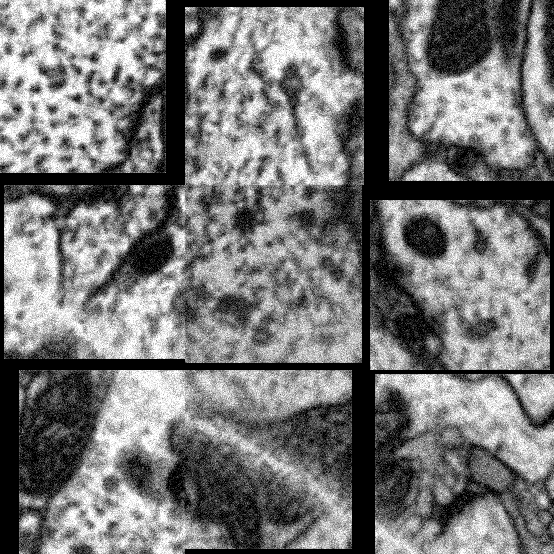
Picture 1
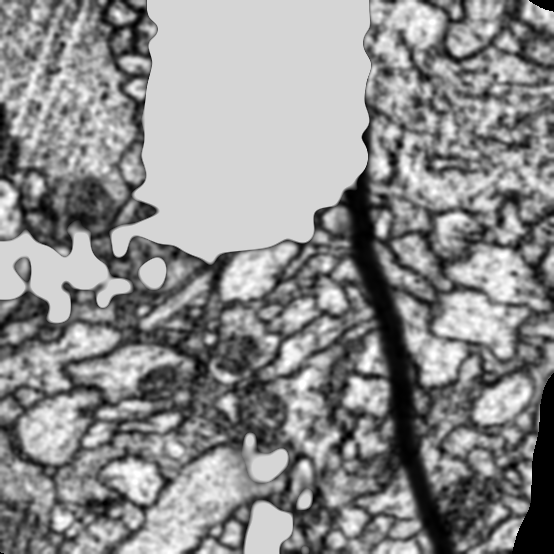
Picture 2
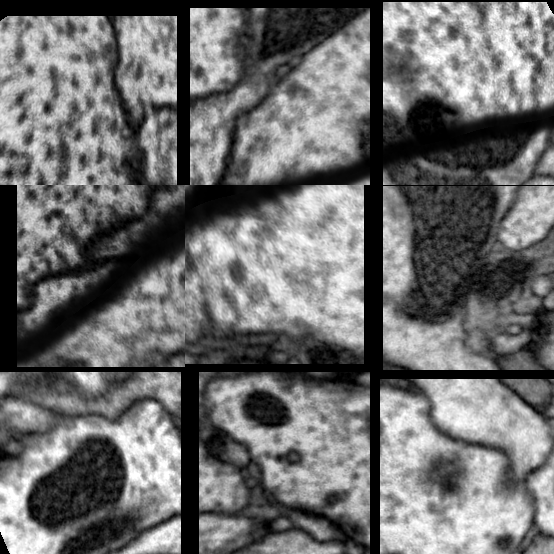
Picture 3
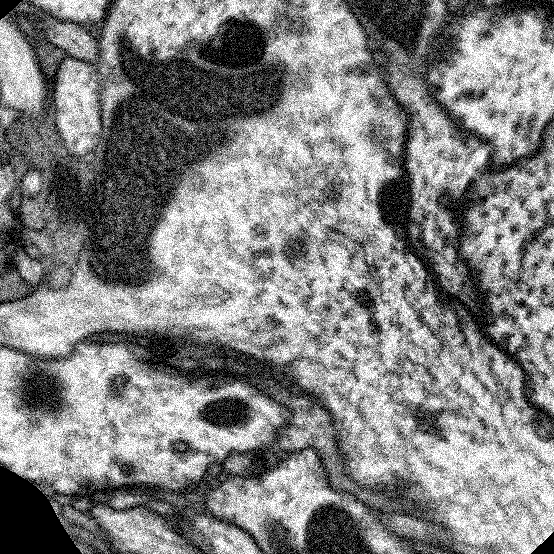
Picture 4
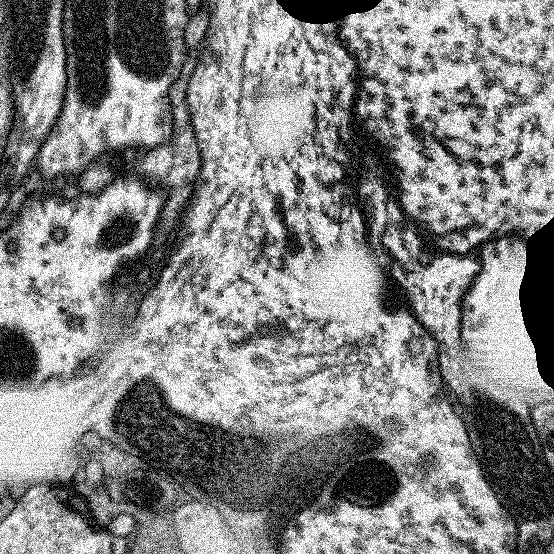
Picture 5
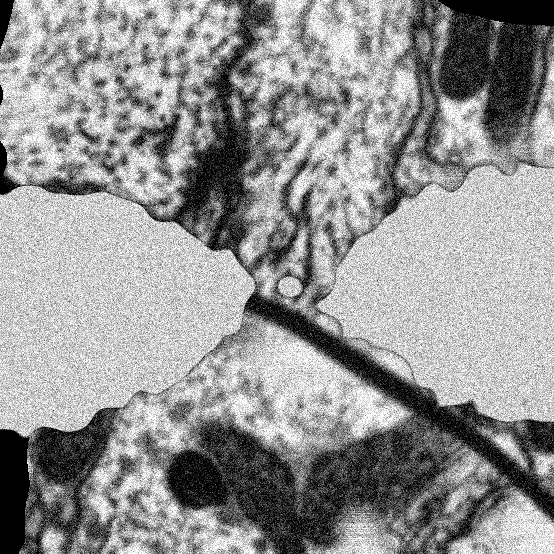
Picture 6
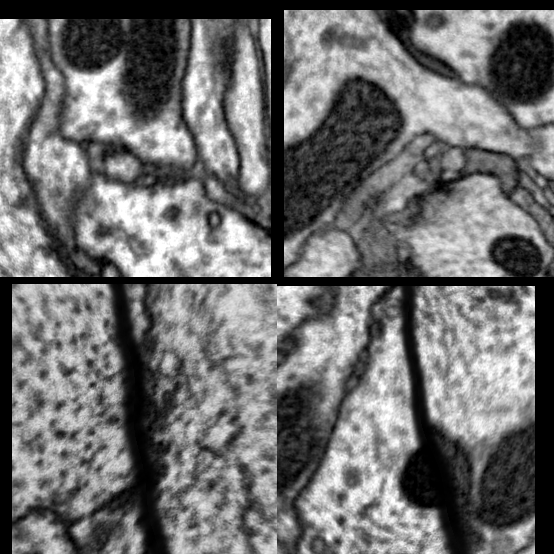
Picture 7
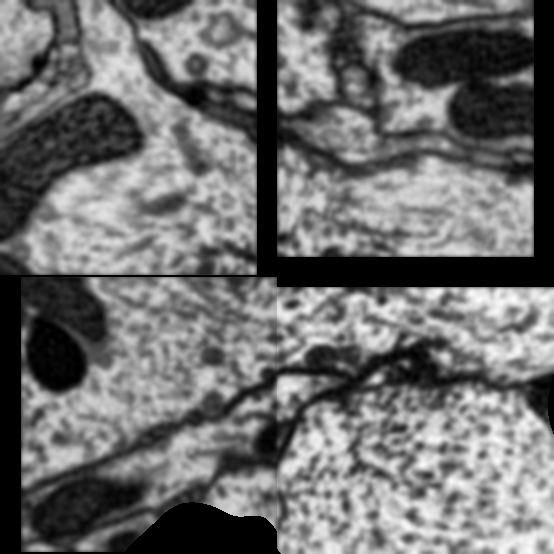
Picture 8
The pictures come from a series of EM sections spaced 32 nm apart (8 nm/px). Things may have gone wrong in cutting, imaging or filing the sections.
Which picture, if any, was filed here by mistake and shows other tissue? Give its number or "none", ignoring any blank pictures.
2

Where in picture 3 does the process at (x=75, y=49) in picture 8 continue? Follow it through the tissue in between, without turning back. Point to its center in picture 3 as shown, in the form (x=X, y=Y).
(x=503, y=343)

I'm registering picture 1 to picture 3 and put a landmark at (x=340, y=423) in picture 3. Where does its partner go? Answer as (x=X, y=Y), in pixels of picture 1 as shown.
(x=463, y=300)

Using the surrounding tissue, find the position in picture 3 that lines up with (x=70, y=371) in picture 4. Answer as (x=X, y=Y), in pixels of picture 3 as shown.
(x=423, y=436)

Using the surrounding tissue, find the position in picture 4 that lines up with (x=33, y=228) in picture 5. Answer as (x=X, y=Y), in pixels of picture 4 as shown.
(x=164, y=467)

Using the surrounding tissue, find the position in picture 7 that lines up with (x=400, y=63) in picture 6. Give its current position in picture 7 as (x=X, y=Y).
(x=8, y=44)

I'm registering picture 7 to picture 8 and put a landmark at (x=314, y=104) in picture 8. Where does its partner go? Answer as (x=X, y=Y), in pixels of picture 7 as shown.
(x=90, y=207)

